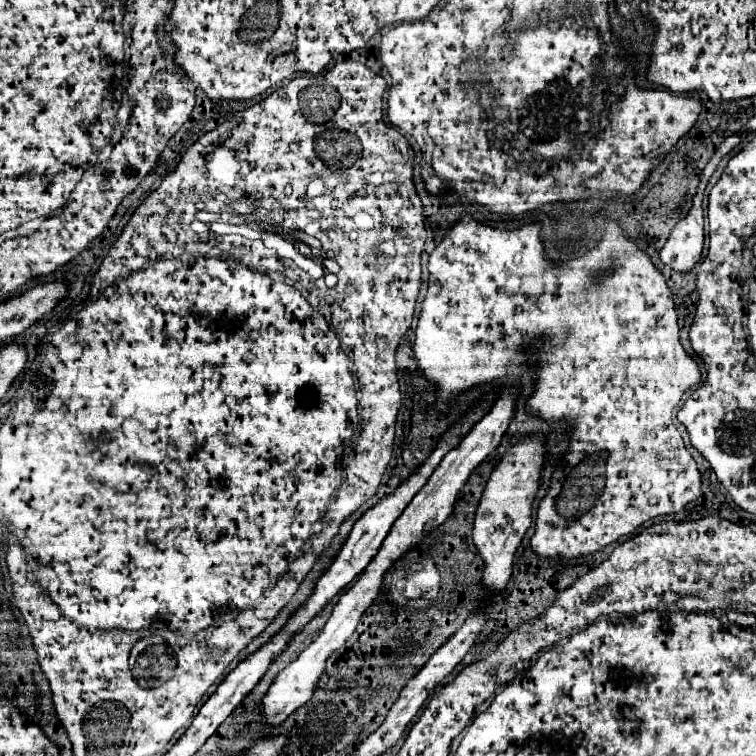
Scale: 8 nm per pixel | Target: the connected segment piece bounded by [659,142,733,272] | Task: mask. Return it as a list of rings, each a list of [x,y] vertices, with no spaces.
[[[725,142],[717,152],[715,156],[711,158],[711,162],[707,164],[707,168],[703,170],[701,174],[701,184],[697,188],[697,194],[693,198],[693,208],[691,212],[687,214],[685,220],[677,222],[677,226],[673,228],[667,244],[663,246],[663,250],[659,252],[659,258],[665,266],[673,268],[673,270],[679,270],[679,272],[689,272],[701,258],[701,252],[703,252],[703,208],[701,208],[701,202],[703,202],[703,192],[705,192],[705,186],[711,178],[711,174],[717,170],[721,158],[733,148],[733,144]]]

